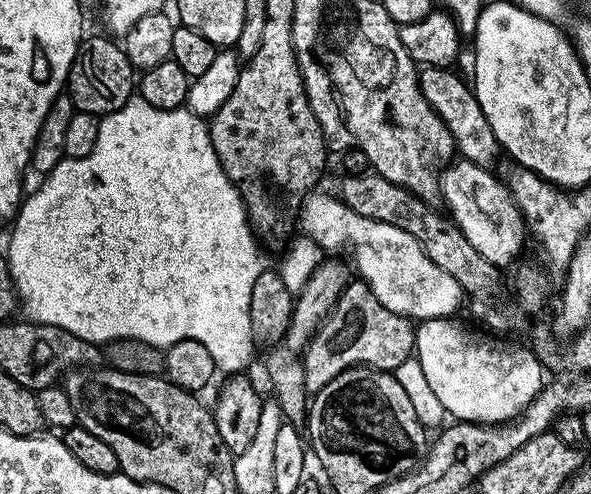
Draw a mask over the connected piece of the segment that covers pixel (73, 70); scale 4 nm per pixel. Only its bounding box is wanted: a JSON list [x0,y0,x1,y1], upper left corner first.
[68,35,136,118]

